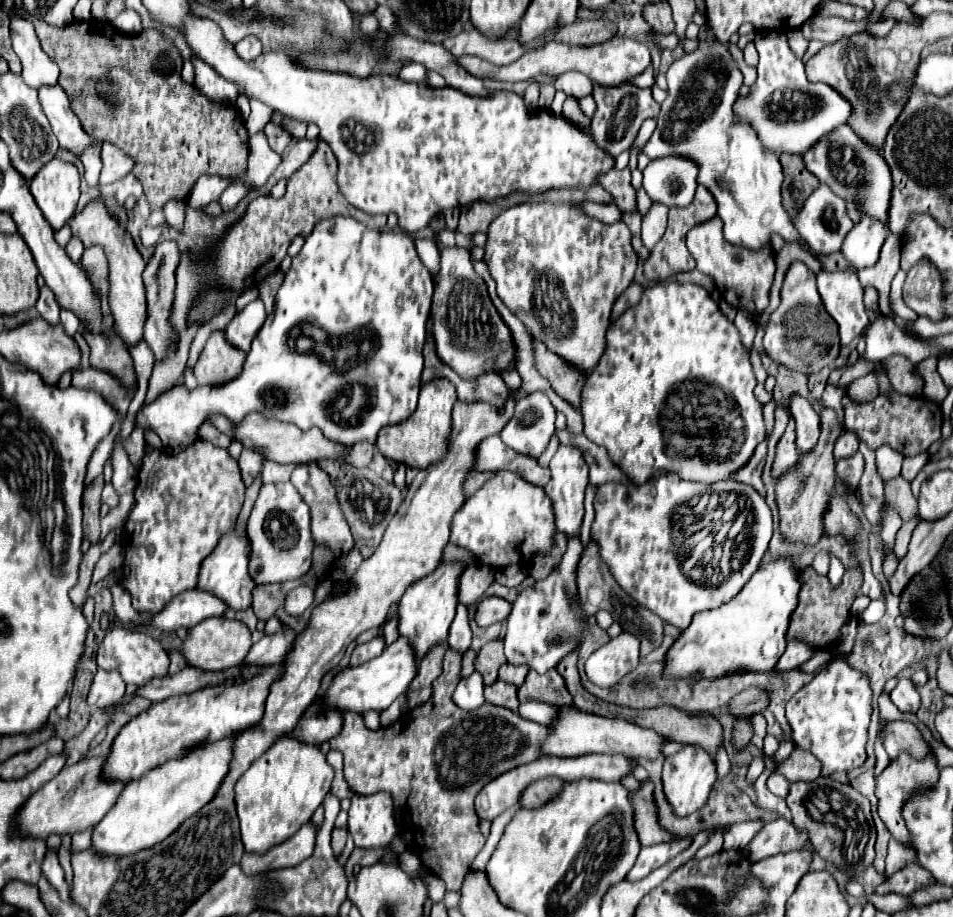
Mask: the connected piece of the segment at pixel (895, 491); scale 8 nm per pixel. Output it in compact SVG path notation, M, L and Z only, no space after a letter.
M903 476L887 480L887 484L885 484L885 500L899 512L903 524L913 520L913 518L919 518L917 500L913 498L911 486Z

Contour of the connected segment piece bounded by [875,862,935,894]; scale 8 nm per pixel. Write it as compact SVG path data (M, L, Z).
M917 862L907 864L905 868L897 870L895 874L891 874L889 878L885 878L875 892L877 894L887 894L887 892L899 892L899 894L911 894L915 890L921 888L929 888L933 886L935 880L933 876L929 876L929 872L925 872L925 868L921 868Z

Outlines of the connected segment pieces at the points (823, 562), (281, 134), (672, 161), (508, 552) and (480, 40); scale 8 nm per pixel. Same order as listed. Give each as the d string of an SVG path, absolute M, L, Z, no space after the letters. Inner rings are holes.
M820 552L816 555L814 562L813 562L813 568L819 575L826 576L829 571L830 566L830 557L828 553L826 552Z
M267 124L265 126L265 136L267 136L267 140L269 140L269 146L277 152L277 154L281 154L283 150L285 150L285 146L289 144L289 140L291 140L291 132L289 130L285 130L285 128L281 128L281 126L277 126L277 124Z
M665 156L651 160L643 170L643 188L653 202L673 206L689 206L697 190L697 162L687 156Z
M499 470L473 496L465 498L465 504L453 516L449 542L467 548L491 568L505 568L509 564L529 566L529 560L537 554L549 554L555 544L555 534L553 502L545 496L545 490L529 484L515 472Z
M467 30L461 32L459 36L445 40L445 48L455 56L475 54L491 64L509 64L517 60L517 56L523 56L525 52L517 40L509 40L509 38L491 40L477 30Z

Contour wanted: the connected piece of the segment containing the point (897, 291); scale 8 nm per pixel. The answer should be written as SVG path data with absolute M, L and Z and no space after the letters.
M899 270L891 283L889 301L893 311L907 321L915 321L919 316L903 301L903 284L907 273Z

